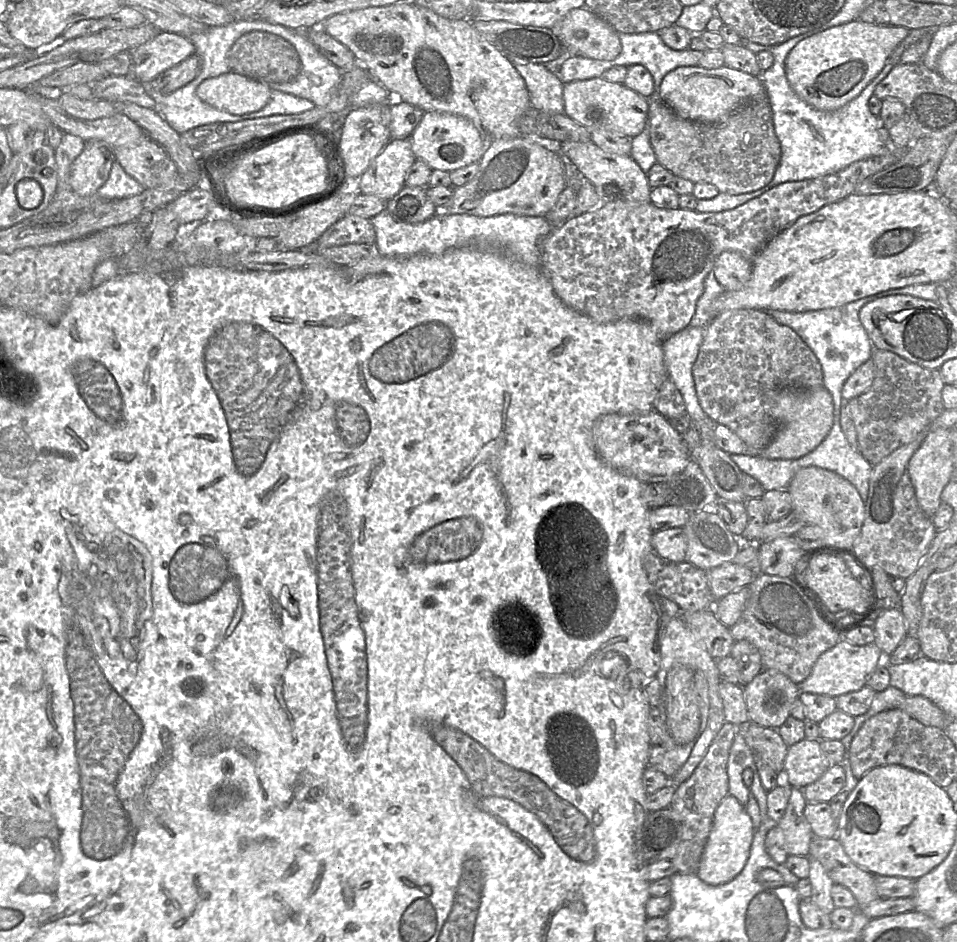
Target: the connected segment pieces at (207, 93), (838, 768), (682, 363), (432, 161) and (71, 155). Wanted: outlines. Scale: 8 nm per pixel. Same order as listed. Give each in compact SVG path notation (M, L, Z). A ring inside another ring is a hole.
M231 71L204 80L196 89L203 102L233 115L262 109L269 102L271 92L267 83Z
M832 765L817 781L803 789L808 803L829 802L844 790L846 773L842 765Z
M688 325L662 345L668 378L681 393L693 422L709 418L700 406L693 379L693 365L704 340L704 329Z
M425 112L409 139L417 160L425 162L432 170L448 172L479 162L487 146L470 120L444 112Z
M64 133L64 136L55 150L55 160L57 165L57 177L59 189L70 189L71 166L74 160L81 154L86 146L86 141L82 138Z

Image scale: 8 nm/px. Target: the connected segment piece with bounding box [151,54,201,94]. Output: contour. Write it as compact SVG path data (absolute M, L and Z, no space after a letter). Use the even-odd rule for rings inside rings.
M192 55L159 75L151 85L161 94L170 94L194 80L201 70L201 61Z

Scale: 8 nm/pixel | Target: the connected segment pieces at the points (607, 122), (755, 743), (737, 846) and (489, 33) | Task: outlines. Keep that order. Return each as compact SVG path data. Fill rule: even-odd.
M601 77L564 84L563 101L564 113L590 131L605 129L633 138L640 134L647 124L648 99L624 84L609 82Z
M752 721L739 726L744 739L753 751L754 760L755 756L760 756L771 768L782 773L789 746L778 729L763 727Z
M733 795L724 798L715 813L714 824L697 871L699 878L713 886L732 881L743 870L749 858L754 832L752 818L746 807Z
M472 20L472 25L511 63L544 65L557 59L562 53L562 44L550 28L525 26L498 20Z

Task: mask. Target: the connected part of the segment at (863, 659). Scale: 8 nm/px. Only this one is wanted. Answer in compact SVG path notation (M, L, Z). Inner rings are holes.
M842 638L835 646L825 651L818 658L809 677L798 685L801 692L832 697L859 691L867 685L871 674L884 660L883 652L875 643L859 646Z

